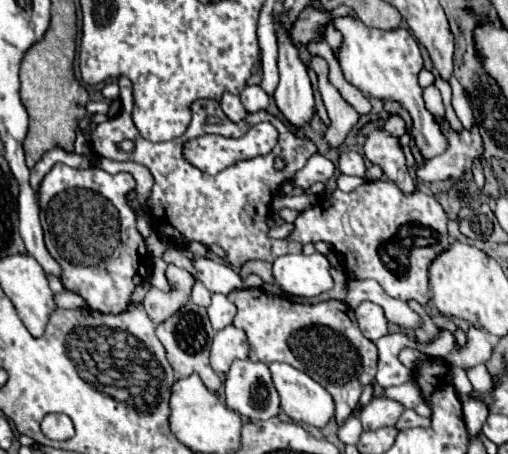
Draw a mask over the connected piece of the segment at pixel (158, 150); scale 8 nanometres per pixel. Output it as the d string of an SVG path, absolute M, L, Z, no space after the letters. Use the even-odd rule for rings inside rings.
M121 76L119 88L121 88L121 104L123 104L121 114L95 126L91 134L91 146L97 156L105 156L121 162L139 162L151 170L155 184L153 184L149 204L151 204L153 218L157 222L157 230L163 236L167 236L175 244L187 244L195 240L201 244L219 244L227 252L227 262L233 264L235 268L241 268L241 264L247 260L273 262L277 256L301 252L301 244L297 242L271 240L267 236L267 230L261 230L261 216L267 216L265 206L271 202L271 194L275 194L285 180L291 180L295 172L303 168L303 162L307 162L317 152L315 144L309 138L295 136L287 140L287 124L281 118L263 110L261 120L269 120L279 130L279 142L273 148L273 152L269 152L267 156L243 160L239 164L233 164L231 168L225 168L215 176L209 176L185 160L183 144L203 134L221 134L225 138L239 138L251 126L247 118L241 122L231 122L215 100L195 100L195 104L191 104L193 118L191 118L189 130L185 130L181 138L155 144L151 140L145 140L131 120L131 80ZM207 116L217 116L221 124L207 124ZM125 138L135 142L135 150L131 154L125 154L117 148L117 144ZM275 156L285 158L287 162L285 170L277 172L273 168Z

